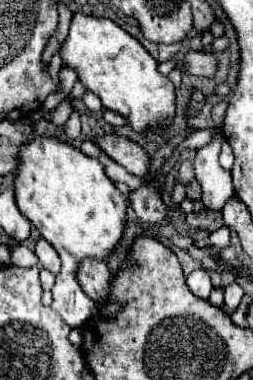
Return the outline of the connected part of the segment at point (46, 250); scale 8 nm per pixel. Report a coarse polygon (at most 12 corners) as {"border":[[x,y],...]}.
{"border":[[43,238],[35,244],[35,254],[43,268],[59,274],[61,260]]}

